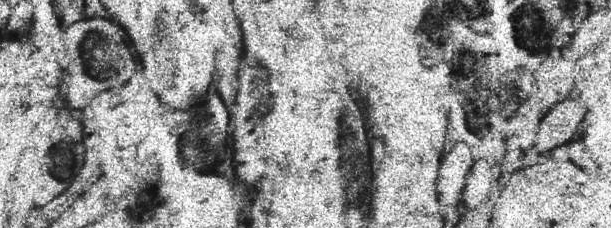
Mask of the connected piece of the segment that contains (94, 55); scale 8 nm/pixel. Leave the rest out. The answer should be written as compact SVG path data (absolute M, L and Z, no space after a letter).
M83 17L65 29L69 45L69 93L67 105L75 111L83 111L85 105L103 89L113 89L119 83L131 79L135 71L135 59L131 53L129 37L107 17Z

